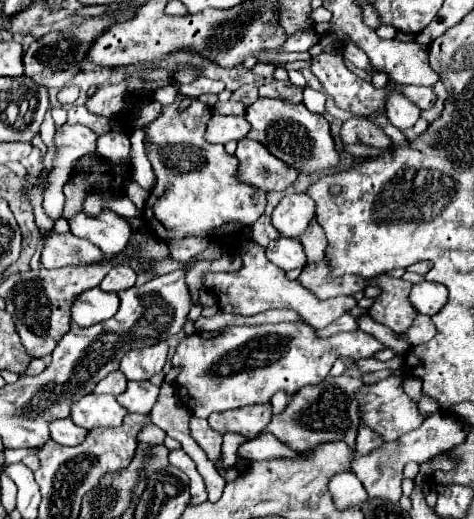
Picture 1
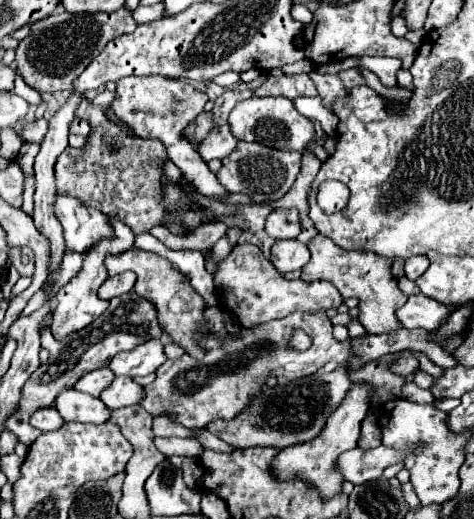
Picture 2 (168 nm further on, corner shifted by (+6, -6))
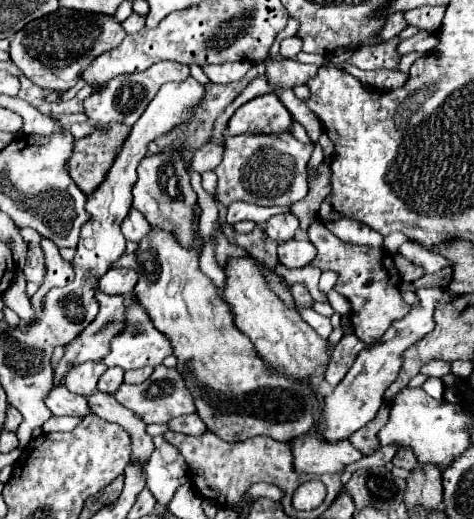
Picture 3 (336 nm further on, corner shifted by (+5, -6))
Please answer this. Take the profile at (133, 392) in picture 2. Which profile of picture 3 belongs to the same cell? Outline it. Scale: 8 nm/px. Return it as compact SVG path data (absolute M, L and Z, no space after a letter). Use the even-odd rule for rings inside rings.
M111 367L111 369L107 369L107 371L99 377L99 385L97 385L97 389L113 395L113 393L119 389L121 383L123 383L123 369L119 369L119 367Z

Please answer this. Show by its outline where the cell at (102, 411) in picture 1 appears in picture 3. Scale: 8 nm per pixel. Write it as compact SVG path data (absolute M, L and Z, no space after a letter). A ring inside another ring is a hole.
M63 383L55 385L45 401L47 401L47 407L53 415L73 415L73 417L77 417L77 415L89 415L91 413L87 399L79 397L79 395L73 395Z

